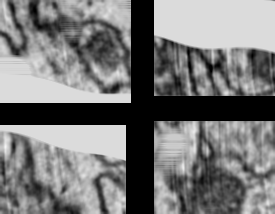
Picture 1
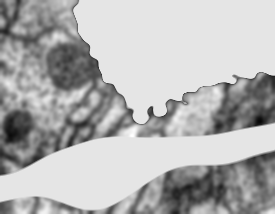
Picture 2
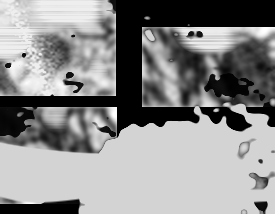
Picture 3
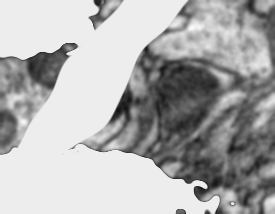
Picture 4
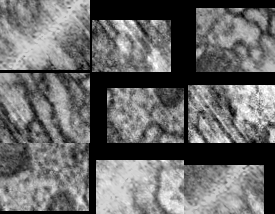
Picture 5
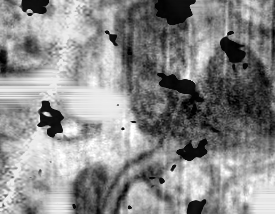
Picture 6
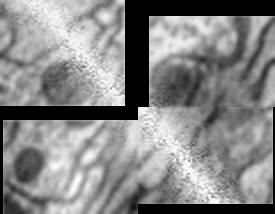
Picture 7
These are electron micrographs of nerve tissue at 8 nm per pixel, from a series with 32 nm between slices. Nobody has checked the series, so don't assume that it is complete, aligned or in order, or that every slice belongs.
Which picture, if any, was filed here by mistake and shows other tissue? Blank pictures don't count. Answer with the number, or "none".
6

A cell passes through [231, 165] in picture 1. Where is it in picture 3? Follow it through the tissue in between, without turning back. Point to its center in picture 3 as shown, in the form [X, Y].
[78, 70]

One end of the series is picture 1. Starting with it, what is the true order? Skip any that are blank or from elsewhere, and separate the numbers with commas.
1, 7, 2, 3, 4, 5

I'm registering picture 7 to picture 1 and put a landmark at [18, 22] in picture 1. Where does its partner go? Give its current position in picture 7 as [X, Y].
[256, 50]

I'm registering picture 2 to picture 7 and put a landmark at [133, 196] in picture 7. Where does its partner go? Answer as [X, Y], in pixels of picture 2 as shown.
[129, 209]

